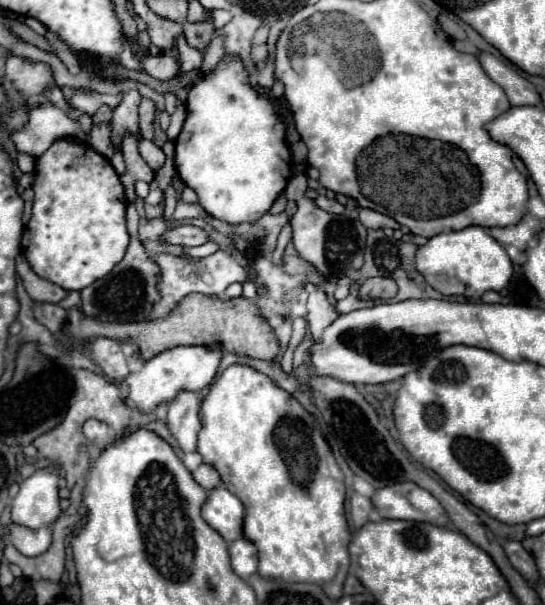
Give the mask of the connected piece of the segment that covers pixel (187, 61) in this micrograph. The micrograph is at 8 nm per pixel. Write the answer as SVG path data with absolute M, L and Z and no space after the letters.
M183 35L178 39L176 49L178 49L178 55L180 55L180 71L182 73L190 73L190 71L200 69L200 65L202 65L202 53L198 49L190 47Z

